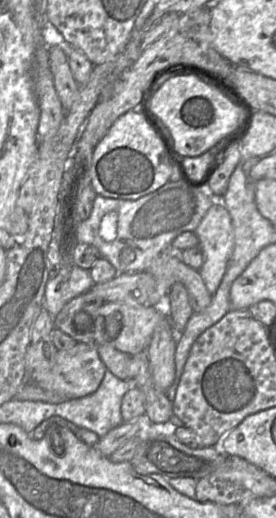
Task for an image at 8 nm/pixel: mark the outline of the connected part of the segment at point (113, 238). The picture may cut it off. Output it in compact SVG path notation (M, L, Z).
M180 179L136 200L97 195L91 215L77 227L77 240L96 247L100 256L107 259L118 273L145 271L156 256L171 249L178 235L185 231L194 232L199 226L216 200L206 188Z

